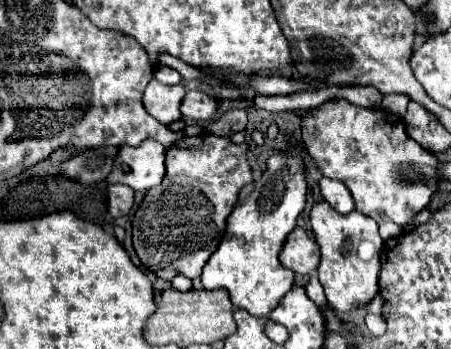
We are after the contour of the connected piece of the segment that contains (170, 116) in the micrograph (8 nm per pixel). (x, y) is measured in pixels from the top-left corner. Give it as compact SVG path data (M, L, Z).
M152 80L144 90L144 106L150 116L154 116L162 124L170 124L180 120L180 102L186 94L182 84L178 86L164 86L158 80Z

